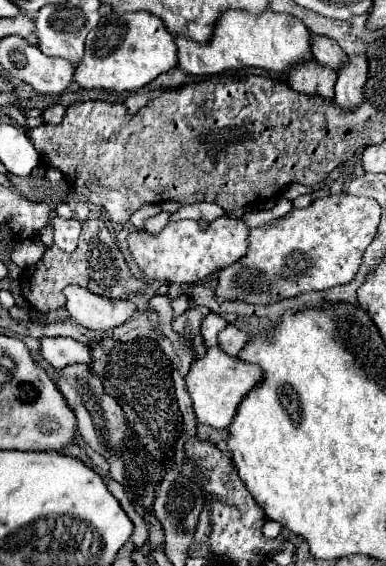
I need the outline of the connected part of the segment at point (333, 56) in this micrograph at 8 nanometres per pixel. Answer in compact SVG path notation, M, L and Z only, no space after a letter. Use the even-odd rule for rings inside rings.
M314 35L314 59L322 67L330 67L334 71L338 71L340 67L344 67L344 63L348 63L348 55L340 49L336 41L318 35Z

